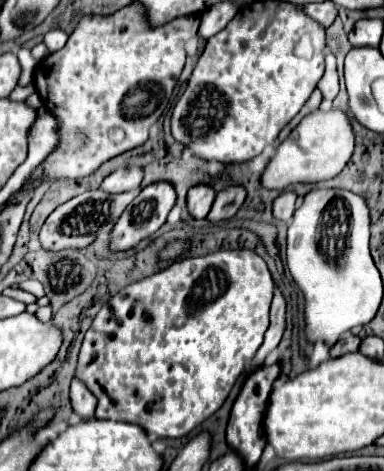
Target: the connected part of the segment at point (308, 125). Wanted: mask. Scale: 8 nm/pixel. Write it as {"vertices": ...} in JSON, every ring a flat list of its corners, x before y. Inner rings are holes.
{"vertices":[[330,110,308,114,292,132,290,136,276,148,274,156,268,160,260,184,266,190,284,192,294,184,314,184,320,180,334,178,342,172,346,162,350,160,354,150,354,134,350,128,350,120,342,110]]}

